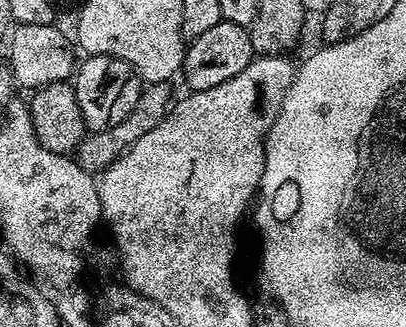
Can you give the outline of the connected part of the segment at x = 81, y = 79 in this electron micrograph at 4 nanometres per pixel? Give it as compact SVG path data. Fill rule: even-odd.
M95 53L85 58L86 62L77 66L72 77L72 86L83 112L83 121L90 133L108 131L116 123L125 121L127 115L136 107L138 97L142 94L144 82L124 59Z

